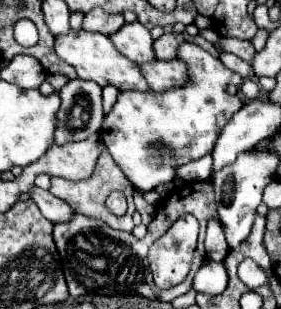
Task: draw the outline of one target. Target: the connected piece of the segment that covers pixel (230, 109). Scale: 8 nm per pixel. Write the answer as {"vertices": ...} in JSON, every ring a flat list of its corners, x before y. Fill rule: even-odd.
{"vertices":[[183,43,179,47,179,59,189,65,191,81,185,87,165,93,121,91,101,127,103,143,139,191,151,191,157,185,173,181,179,165,211,153,221,129,243,105,237,95,227,93,229,85,239,87,243,83,241,75,229,71,217,57,193,43]]}

